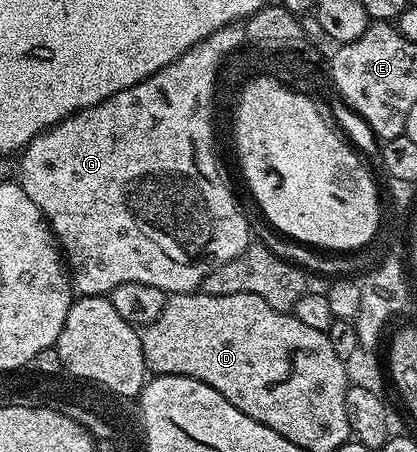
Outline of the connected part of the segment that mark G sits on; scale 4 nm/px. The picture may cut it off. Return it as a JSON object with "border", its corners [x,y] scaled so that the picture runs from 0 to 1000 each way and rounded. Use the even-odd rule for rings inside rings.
{"border":[[[568,53],[542,55],[528,69],[518,69],[504,82],[492,82],[480,95],[470,95],[441,122],[432,122],[403,148],[355,166],[336,184],[249,219],[237,232],[223,232],[209,241],[194,241],[158,259],[144,272],[134,272],[120,285],[108,285],[96,299],[72,310],[60,330],[50,332],[46,383],[38,385],[53,418],[96,458],[103,480],[120,498],[120,511],[129,518],[151,562],[156,584],[175,631],[199,657],[240,657],[259,653],[278,635],[307,626],[336,626],[355,635],[384,635],[403,653],[422,648],[460,648],[482,633],[492,613],[513,595],[525,595],[537,582],[566,573],[604,540],[604,518],[592,473],[580,473],[542,392],[532,385],[532,365],[523,358],[523,330],[513,323],[513,210],[523,195],[523,155],[542,137],[552,117],[583,97],[585,73]]]}

